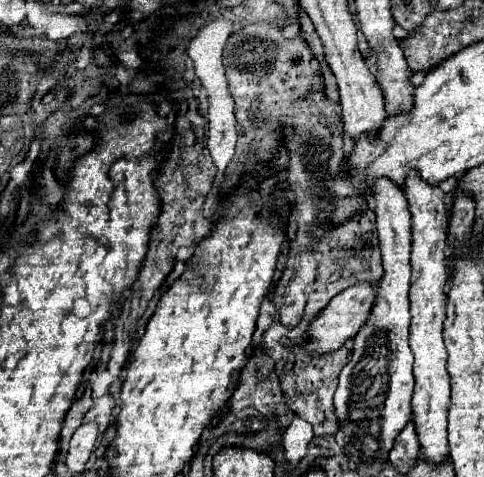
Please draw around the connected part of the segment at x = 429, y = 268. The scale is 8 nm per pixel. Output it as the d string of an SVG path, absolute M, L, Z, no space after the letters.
M411 171L403 183L405 197L409 201L409 213L411 213L411 229L413 229L413 251L411 251L411 291L409 291L409 301L411 301L411 331L409 331L409 343L411 351L415 355L415 365L413 365L413 375L415 375L415 389L413 389L413 421L415 429L419 435L419 443L423 447L423 453L427 459L443 459L449 455L447 447L447 413L449 413L449 403L451 403L451 385L449 385L449 373L447 373L447 351L443 345L443 321L445 321L445 287L449 281L447 269L445 269L445 251L447 251L447 207L445 207L445 193L441 191L439 185L431 185L419 177L419 171Z

